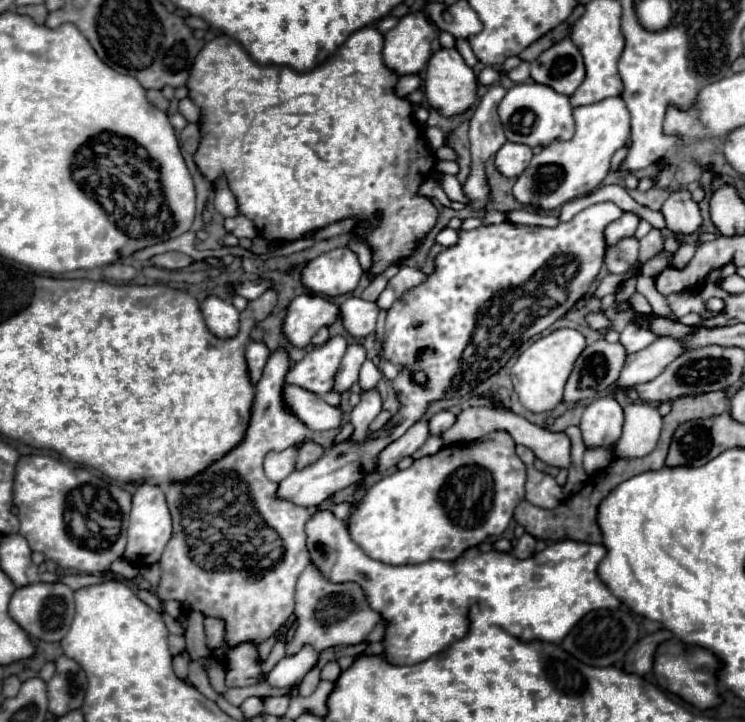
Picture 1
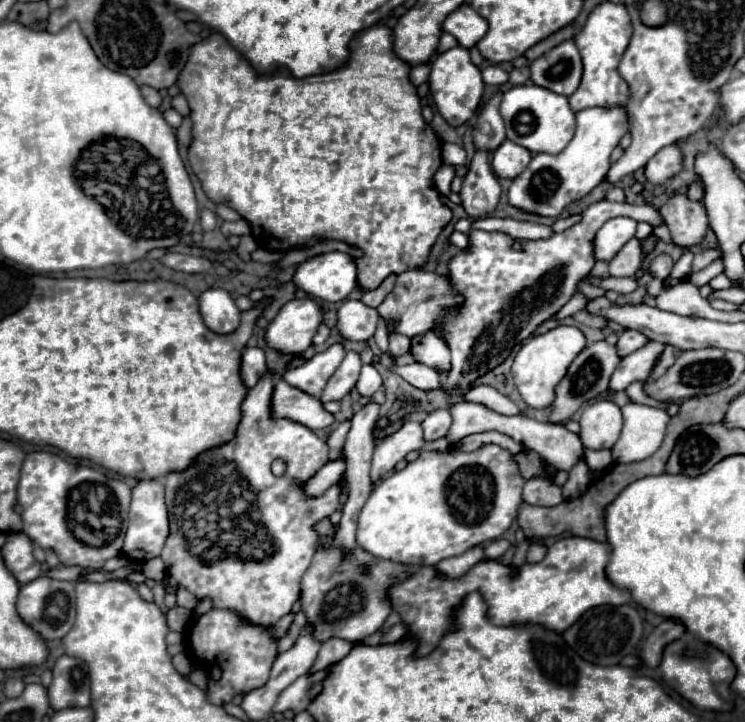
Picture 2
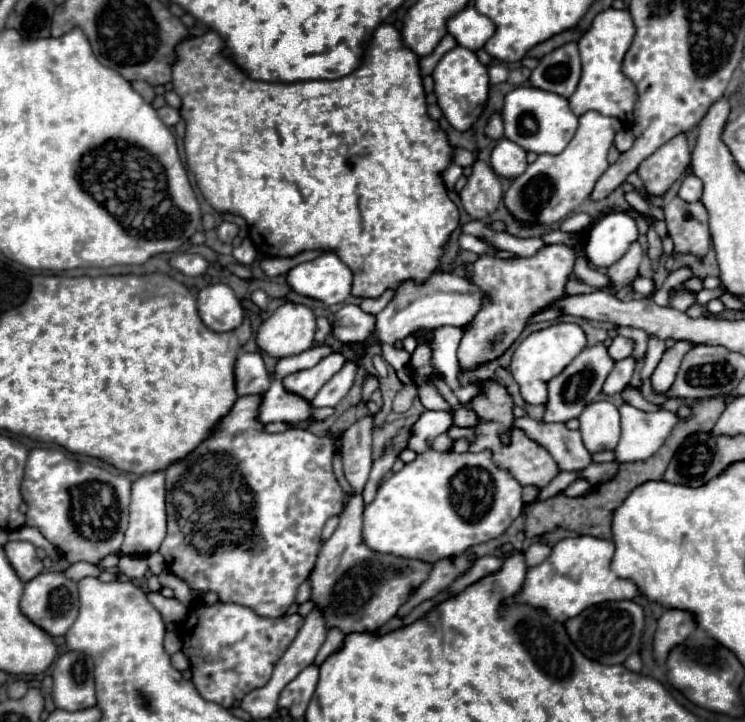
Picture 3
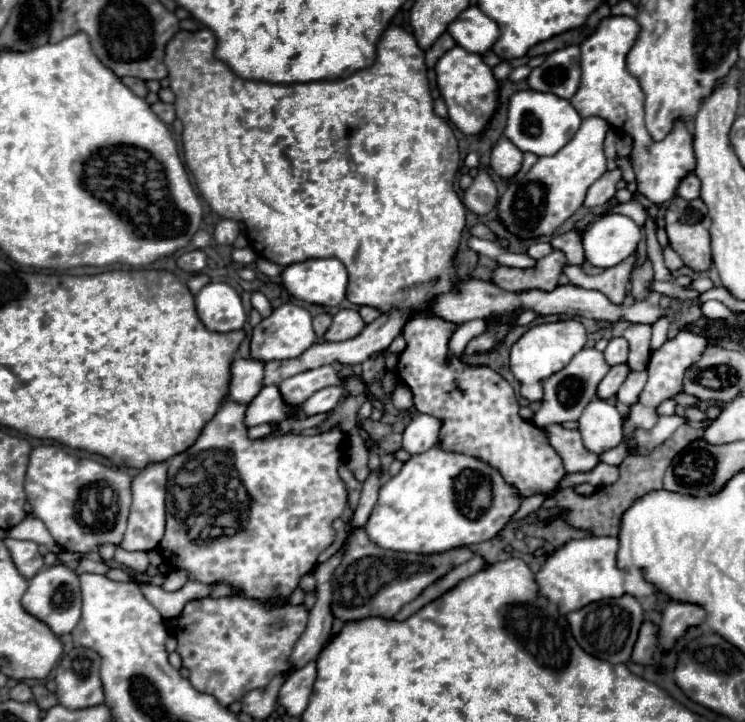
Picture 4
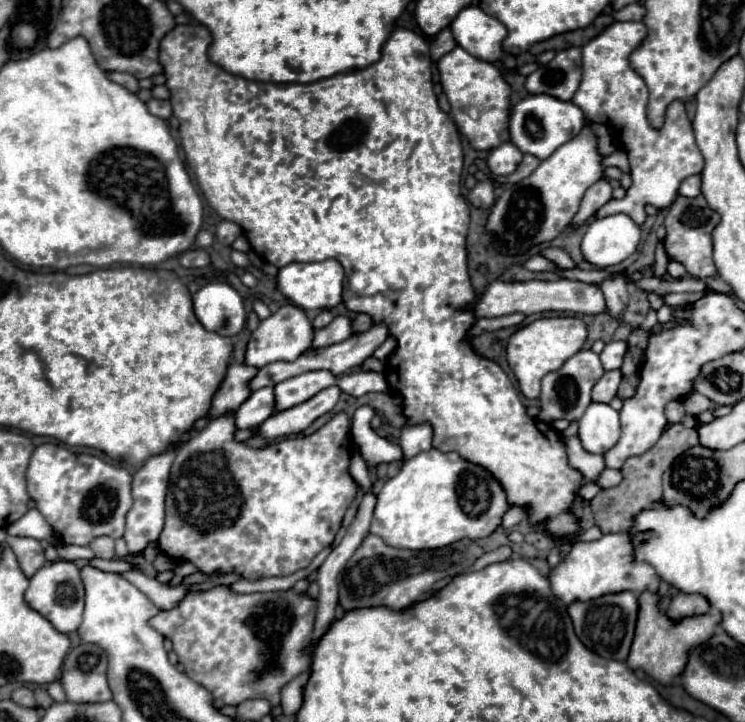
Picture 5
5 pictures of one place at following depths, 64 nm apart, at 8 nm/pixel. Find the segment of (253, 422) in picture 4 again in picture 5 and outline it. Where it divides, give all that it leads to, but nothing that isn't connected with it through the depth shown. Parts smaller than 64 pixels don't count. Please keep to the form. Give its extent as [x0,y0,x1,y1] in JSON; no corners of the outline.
[234,386,274,430]

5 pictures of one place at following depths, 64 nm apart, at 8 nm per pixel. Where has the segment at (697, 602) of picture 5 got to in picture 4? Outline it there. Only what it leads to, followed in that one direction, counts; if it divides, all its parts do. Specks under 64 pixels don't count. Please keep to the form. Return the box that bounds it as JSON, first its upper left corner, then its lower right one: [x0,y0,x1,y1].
[660,600,706,650]

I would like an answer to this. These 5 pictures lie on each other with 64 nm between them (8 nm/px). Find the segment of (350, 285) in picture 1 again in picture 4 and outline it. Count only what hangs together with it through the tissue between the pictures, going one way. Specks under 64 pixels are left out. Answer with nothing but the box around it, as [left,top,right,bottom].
[282,258,348,306]

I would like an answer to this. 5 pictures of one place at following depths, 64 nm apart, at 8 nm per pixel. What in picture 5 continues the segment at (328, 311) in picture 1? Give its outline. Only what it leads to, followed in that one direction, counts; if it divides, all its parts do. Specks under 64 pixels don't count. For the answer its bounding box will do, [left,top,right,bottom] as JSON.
[244,304,314,368]

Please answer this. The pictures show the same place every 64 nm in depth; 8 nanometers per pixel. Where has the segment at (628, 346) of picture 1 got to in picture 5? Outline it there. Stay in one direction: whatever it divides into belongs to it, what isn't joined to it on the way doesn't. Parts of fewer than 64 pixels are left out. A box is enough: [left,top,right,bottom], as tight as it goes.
[600,342,628,370]

